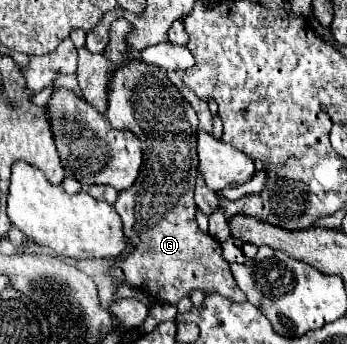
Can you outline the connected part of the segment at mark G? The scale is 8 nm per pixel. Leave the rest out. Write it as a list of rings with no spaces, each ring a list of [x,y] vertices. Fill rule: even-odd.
[[[116,19],[110,25],[110,41],[104,49],[104,55],[110,59],[114,69],[110,71],[110,87],[108,87],[108,109],[106,119],[112,123],[114,129],[128,129],[132,131],[140,143],[144,153],[144,163],[140,167],[140,175],[136,183],[120,191],[114,209],[122,219],[122,231],[128,241],[128,247],[132,247],[132,253],[124,253],[116,265],[110,269],[110,277],[146,291],[160,303],[176,305],[182,297],[188,297],[192,289],[200,291],[218,291],[222,297],[230,301],[246,301],[246,295],[238,289],[232,273],[230,263],[222,259],[220,243],[210,237],[208,233],[200,231],[194,219],[196,203],[194,203],[194,185],[196,185],[196,171],[198,171],[198,155],[196,155],[196,137],[198,137],[198,115],[190,107],[190,103],[180,95],[180,91],[170,83],[166,77],[166,71],[158,67],[154,69],[148,63],[142,63],[142,59],[132,57],[128,37],[134,27],[126,19]]]

